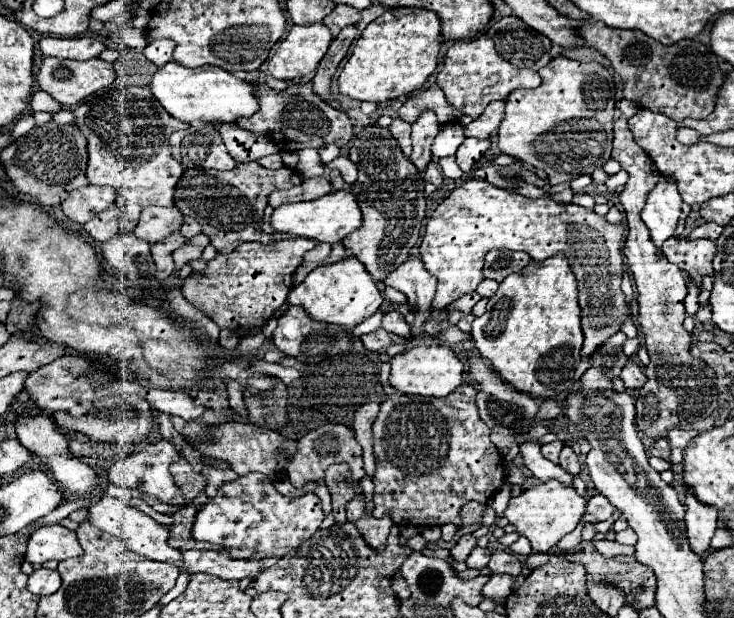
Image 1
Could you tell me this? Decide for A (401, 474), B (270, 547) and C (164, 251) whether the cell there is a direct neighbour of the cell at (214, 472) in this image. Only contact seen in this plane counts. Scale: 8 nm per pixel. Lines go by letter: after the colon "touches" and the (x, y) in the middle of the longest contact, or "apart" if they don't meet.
A: apart
B: touches (222, 484)
C: apart

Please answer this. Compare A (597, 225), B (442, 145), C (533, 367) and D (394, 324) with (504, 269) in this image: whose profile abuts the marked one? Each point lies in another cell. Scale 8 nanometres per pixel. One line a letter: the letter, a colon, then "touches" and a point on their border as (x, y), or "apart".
A: touches (496, 248)
B: apart
C: touches (514, 272)
D: apart

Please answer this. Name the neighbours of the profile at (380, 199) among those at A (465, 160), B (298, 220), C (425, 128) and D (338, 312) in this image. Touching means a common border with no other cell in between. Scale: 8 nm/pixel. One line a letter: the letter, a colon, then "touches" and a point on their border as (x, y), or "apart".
A: apart
B: touches (358, 208)
C: touches (414, 164)
D: touches (365, 267)

